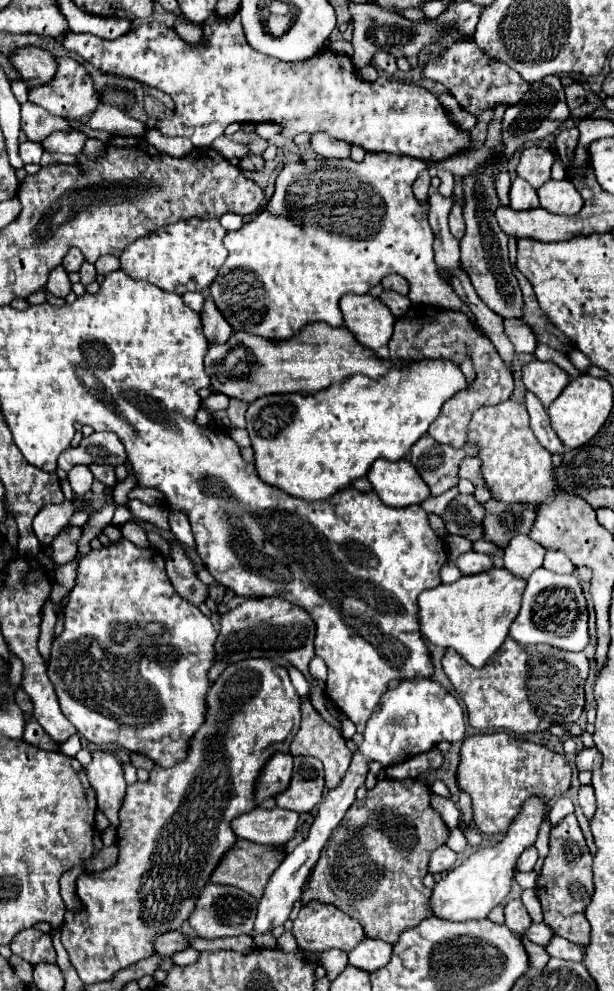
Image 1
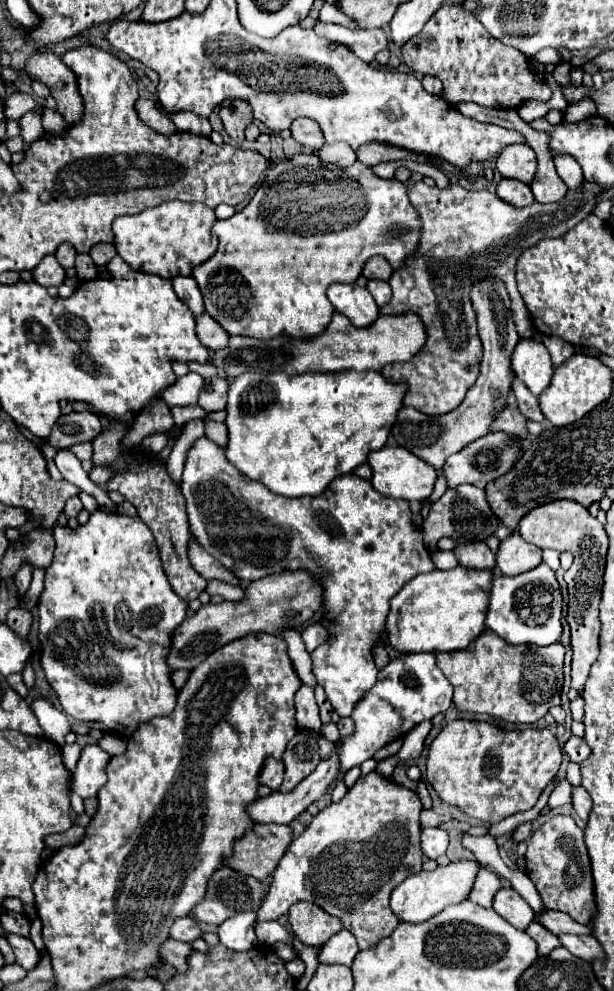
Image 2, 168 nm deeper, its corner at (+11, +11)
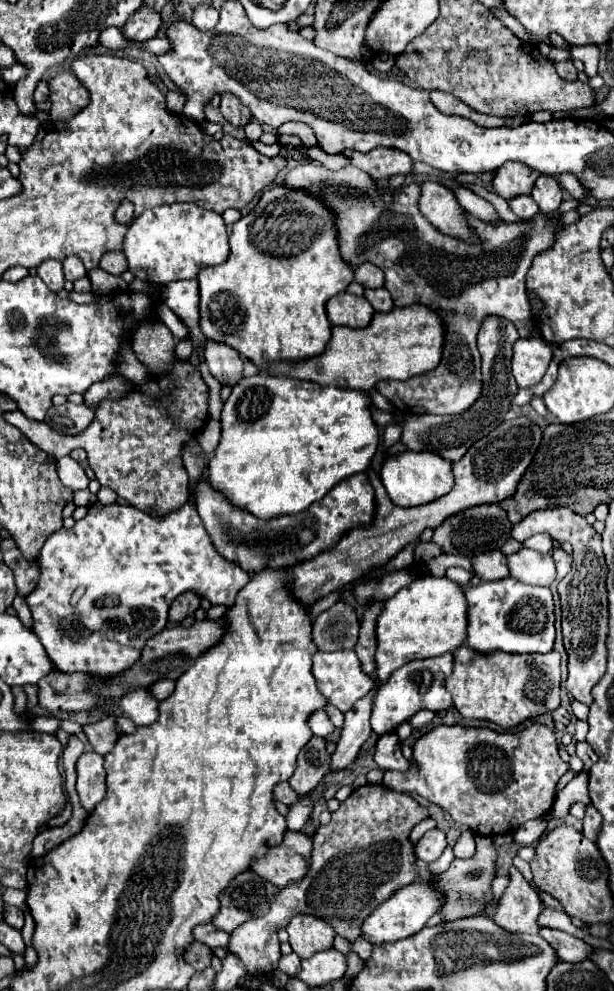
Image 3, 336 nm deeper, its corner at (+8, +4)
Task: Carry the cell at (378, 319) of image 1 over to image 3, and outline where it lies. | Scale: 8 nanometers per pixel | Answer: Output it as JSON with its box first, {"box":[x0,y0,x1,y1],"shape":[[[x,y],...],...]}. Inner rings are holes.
{"box":[327,292,375,328],"shape":[[[341,292],[327,302],[327,316],[333,326],[351,326],[351,328],[365,328],[369,326],[375,310],[367,304],[367,298],[353,296],[349,292]]]}

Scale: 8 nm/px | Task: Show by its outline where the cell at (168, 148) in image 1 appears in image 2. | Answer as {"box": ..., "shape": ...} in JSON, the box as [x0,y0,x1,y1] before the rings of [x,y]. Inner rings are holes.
{"box":[136,97,176,135],"shape":[[[140,97],[136,101],[136,111],[140,115],[140,119],[154,131],[162,133],[162,135],[172,135],[176,133],[176,127],[170,119],[170,113],[162,111],[160,107],[156,107],[156,101],[150,97]],[[140,105],[140,107],[138,107]]]}

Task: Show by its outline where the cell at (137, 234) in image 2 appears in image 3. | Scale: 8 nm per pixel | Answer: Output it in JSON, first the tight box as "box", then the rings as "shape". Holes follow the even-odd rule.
{"box":[115,200,229,284],"shape":[[[123,200],[115,212],[115,220],[127,226],[123,254],[129,262],[129,272],[149,284],[167,284],[183,278],[197,278],[201,268],[217,266],[227,260],[229,244],[221,214],[205,210],[193,202],[175,202],[145,210],[139,218],[133,216],[133,206]]]}

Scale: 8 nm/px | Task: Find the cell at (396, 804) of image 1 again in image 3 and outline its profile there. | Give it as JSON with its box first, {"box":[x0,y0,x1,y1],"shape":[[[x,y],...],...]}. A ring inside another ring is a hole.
{"box":[227,784,427,974],"shape":[[[373,784],[353,790],[353,794],[341,802],[339,810],[333,812],[331,822],[317,828],[313,836],[311,866],[305,878],[281,888],[263,918],[249,920],[235,928],[227,944],[229,952],[233,952],[251,974],[275,970],[277,960],[281,958],[277,932],[297,914],[323,918],[349,942],[361,938],[363,932],[359,924],[363,924],[379,904],[391,898],[395,890],[419,880],[415,844],[409,840],[409,834],[413,826],[427,816],[427,808],[409,794]]]}

